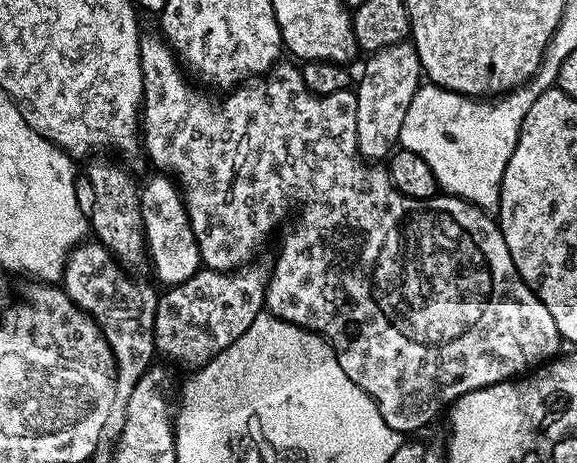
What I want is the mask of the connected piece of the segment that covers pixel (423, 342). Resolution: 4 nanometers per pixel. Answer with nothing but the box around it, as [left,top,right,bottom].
[139,31,561,435]

